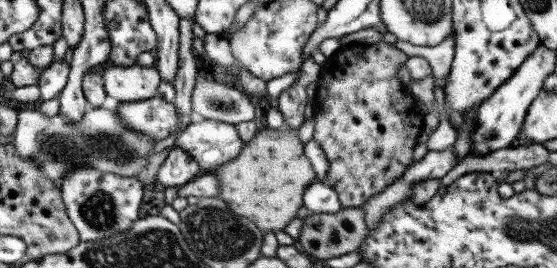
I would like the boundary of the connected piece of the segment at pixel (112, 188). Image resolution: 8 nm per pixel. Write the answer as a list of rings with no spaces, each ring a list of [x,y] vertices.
[[[78,165],[75,169],[68,169],[60,187],[67,215],[77,228],[81,241],[90,242],[114,236],[128,230],[140,218],[145,187],[135,176],[101,171],[92,165]]]

